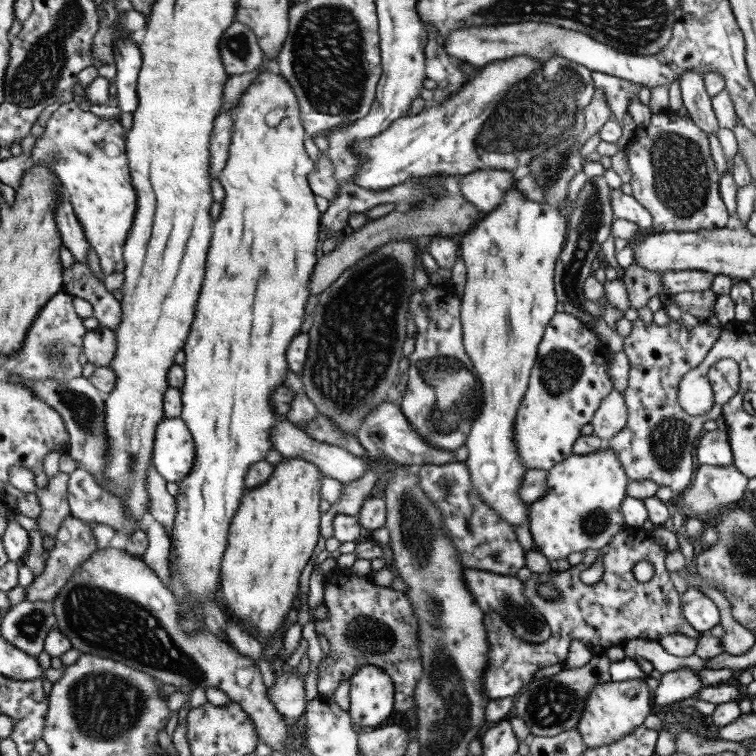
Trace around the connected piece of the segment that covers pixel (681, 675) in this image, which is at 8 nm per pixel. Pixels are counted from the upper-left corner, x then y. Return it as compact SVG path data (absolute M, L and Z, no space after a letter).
M686 667L664 673L654 690L653 704L670 706L674 702L694 697L704 686L694 671Z

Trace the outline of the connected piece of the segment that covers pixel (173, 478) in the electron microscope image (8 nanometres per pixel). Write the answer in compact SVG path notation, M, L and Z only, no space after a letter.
M181 417L168 418L158 428L154 455L156 468L169 482L184 483L197 464L193 432Z

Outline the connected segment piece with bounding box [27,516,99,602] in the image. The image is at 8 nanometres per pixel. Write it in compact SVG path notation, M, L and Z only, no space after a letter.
M71 516L66 520L61 528L61 532L57 534L57 543L51 546L48 552L46 570L27 587L27 599L38 602L39 600L47 600L53 602L58 598L60 591L71 581L78 569L82 568L86 562L96 551L98 551L98 538L94 536L94 530L89 522L81 518Z

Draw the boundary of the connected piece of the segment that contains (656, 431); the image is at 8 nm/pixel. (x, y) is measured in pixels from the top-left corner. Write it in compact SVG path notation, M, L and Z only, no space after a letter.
M637 319L633 322L630 334L623 338L624 351L630 360L628 388L621 393L626 402L626 409L628 409L628 422L624 430L618 432L615 438L607 440L607 446L624 463L625 473L630 481L651 481L656 483L658 487L670 487L676 496L682 494L691 484L692 466L694 466L692 458L695 458L694 455L692 456L692 450L696 447L696 442L699 439L698 434L702 433L706 421L718 420L718 416L721 416L722 413L722 406L728 403L732 396L738 394L738 390L740 390L740 368L736 361L724 358L717 363L714 369L710 370L709 382L715 403L707 414L699 417L688 415L679 405L678 386L690 370L704 361L714 342L718 340L721 328L722 325L710 326L701 322L695 327L687 329L682 322L674 320L668 321L664 326L659 326L654 322L646 323Z

